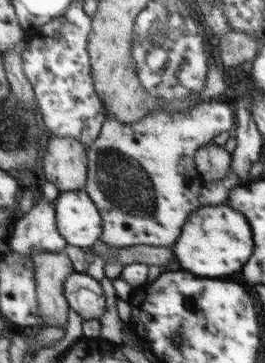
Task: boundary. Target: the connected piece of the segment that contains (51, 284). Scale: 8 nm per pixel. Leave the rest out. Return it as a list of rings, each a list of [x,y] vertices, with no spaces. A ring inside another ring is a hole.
[[[34,251],[32,255],[36,273],[36,289],[40,303],[43,326],[65,327],[70,306],[64,297],[64,282],[74,271],[73,263],[66,252],[44,253]]]

